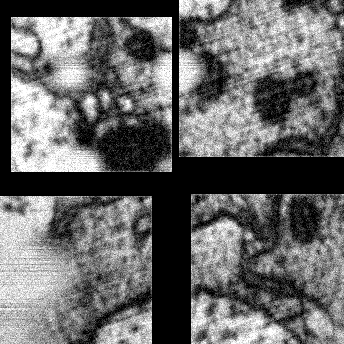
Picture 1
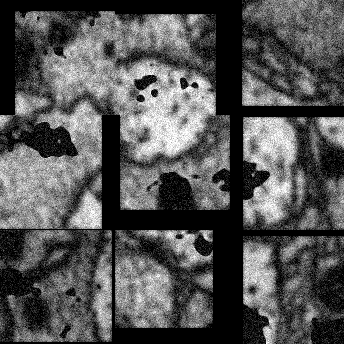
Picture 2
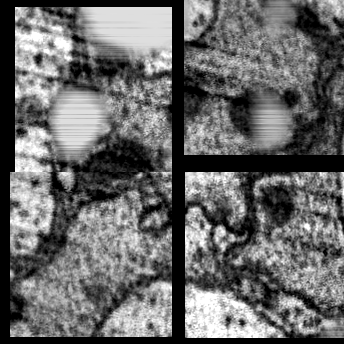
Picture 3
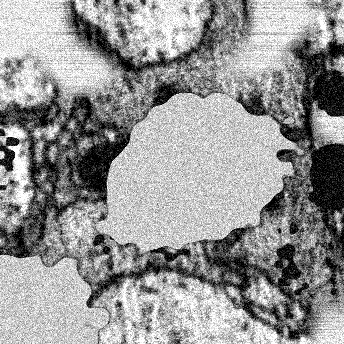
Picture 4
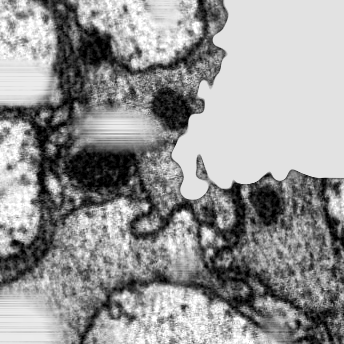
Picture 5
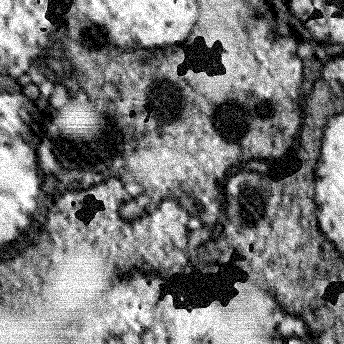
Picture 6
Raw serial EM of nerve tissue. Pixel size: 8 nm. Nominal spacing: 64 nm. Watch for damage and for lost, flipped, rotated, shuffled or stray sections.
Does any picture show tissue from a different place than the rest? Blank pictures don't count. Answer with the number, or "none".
none

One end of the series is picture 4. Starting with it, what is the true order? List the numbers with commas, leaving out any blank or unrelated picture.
4, 2, 5, 3, 6, 1

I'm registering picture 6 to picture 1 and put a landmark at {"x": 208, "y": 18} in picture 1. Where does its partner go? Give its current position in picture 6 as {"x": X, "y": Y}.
{"x": 167, "y": 45}

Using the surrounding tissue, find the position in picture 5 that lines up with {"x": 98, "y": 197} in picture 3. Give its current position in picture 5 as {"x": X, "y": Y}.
{"x": 89, "y": 204}

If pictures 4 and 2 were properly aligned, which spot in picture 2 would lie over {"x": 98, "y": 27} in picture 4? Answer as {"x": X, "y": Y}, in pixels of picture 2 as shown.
{"x": 340, "y": 144}

